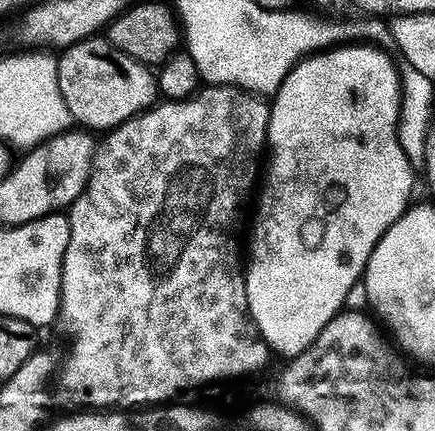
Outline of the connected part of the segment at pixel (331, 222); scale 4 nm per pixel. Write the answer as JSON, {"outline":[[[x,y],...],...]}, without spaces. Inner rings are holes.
{"outline":[[[339,45],[331,50],[305,58],[294,67],[290,76],[273,96],[270,107],[270,134],[268,136],[268,159],[270,172],[266,175],[266,188],[262,191],[262,200],[258,203],[258,216],[254,219],[254,236],[248,243],[248,262],[245,264],[246,296],[250,306],[250,316],[258,327],[267,347],[275,356],[293,361],[317,343],[322,331],[328,324],[343,314],[346,302],[354,291],[354,286],[363,282],[366,266],[370,264],[376,245],[386,235],[386,231],[411,206],[410,198],[414,195],[415,164],[410,163],[405,149],[398,137],[399,123],[403,116],[404,98],[402,99],[402,79],[398,76],[398,67],[390,60],[389,50],[377,45]]]}

